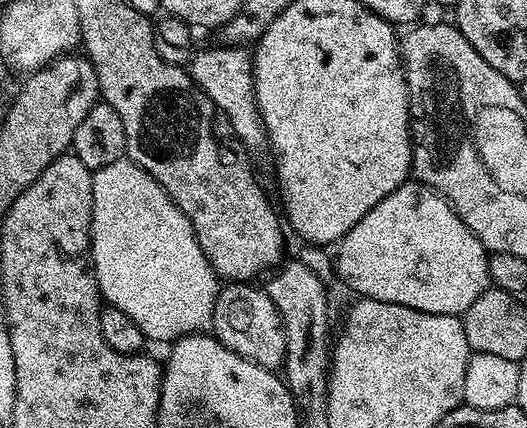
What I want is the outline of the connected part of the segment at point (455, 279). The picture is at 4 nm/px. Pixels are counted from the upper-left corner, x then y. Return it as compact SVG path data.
M406 181L395 193L387 193L375 209L371 209L336 244L337 275L354 291L354 296L407 305L423 313L461 317L475 299L491 287L489 281L490 252L467 229L467 225L451 209L448 201L424 183Z

